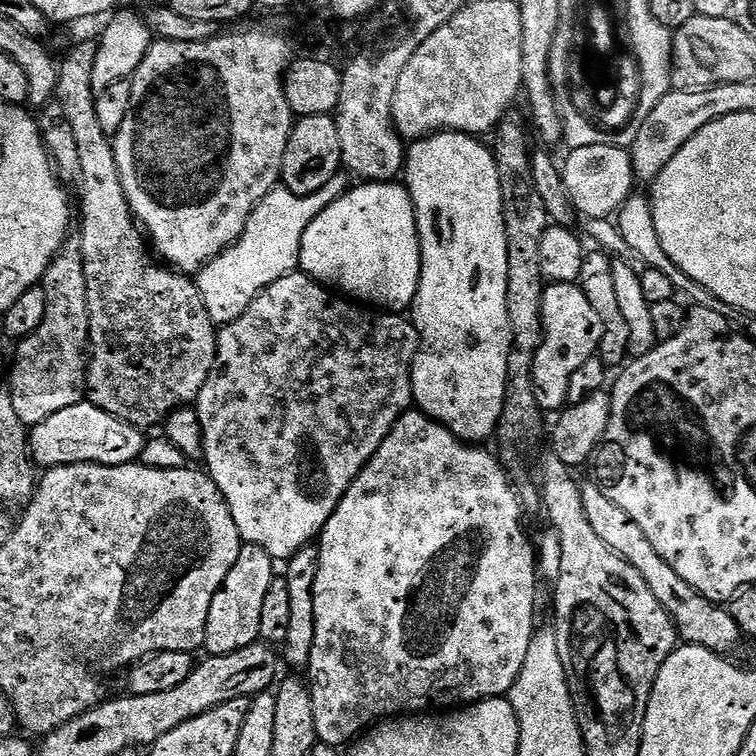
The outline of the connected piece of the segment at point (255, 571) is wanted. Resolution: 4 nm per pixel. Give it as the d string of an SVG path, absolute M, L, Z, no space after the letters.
M244 544L238 554L238 562L234 562L234 570L226 574L226 582L214 594L214 602L210 602L210 614L206 618L206 634L203 651L208 656L225 656L234 654L246 646L260 640L259 622L261 621L262 602L274 579L274 561L262 546Z

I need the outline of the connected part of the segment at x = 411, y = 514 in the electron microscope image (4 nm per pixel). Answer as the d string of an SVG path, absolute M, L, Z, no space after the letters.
M409 410L405 412L404 415L400 417L400 421L392 427L390 434L382 442L382 446L378 446L378 450L372 455L367 466L360 471L358 478L354 478L354 482L350 486L350 490L346 490L342 502L338 502L338 506L334 510L330 522L326 522L326 526L320 531L318 537L320 556L316 560L318 562L318 574L314 578L314 646L312 647L310 662L306 669L306 676L309 676L307 676L307 679L310 681L312 690L314 726L316 727L316 738L319 743L329 744L331 748L348 746L351 745L365 729L375 725L377 722L383 721L385 718L399 718L405 715L405 713L424 714L429 710L452 710L457 706L475 704L477 700L504 698L509 695L511 688L515 684L515 680L519 676L519 672L523 669L523 664L526 662L527 651L530 650L532 635L538 628L538 625L536 626L536 582L538 583L537 549L534 547L533 541L528 541L528 536L524 533L524 524L520 521L522 505L514 484L512 488L511 482L513 483L513 481L510 479L509 473L506 471L503 463L501 463L493 453L492 457L484 448L487 447L477 446L459 440L450 429L443 428L437 420L431 420L430 417L424 415L424 413L419 410Z

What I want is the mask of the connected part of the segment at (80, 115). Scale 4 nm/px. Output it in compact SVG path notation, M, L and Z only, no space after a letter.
M95 43L74 45L69 50L68 57L59 61L55 94L59 111L63 112L66 122L70 122L70 127L74 129L74 138L78 142L78 251L86 270L90 347L86 398L89 403L106 410L112 417L138 429L149 430L152 426L159 427L176 410L193 405L200 396L206 378L216 366L218 328L206 310L195 279L159 263L148 264L150 248L146 243L145 233L138 227L122 190L112 140L98 123L98 110L92 90L95 57Z

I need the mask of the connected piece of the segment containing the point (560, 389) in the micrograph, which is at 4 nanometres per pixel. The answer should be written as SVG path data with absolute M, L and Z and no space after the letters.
M549 283L542 298L542 318L544 335L532 367L532 384L536 387L541 410L556 414L568 404L570 378L574 378L574 370L599 353L600 344L604 341L604 323L598 310L590 306L590 298L586 298L579 283Z

